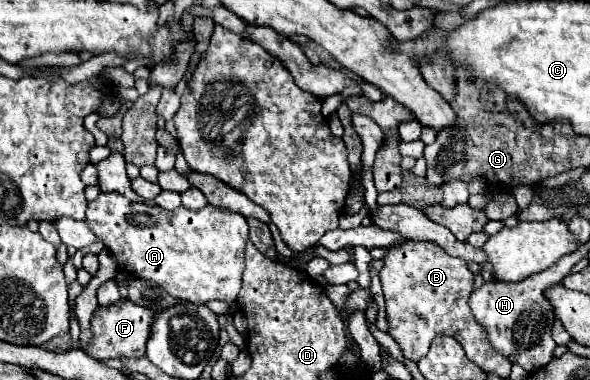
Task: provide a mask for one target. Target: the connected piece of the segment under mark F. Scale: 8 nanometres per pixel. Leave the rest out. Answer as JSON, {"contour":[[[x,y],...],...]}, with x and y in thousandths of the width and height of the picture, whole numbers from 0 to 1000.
{"contour":[[[220,789],[197,795],[190,805],[169,805],[156,837],[159,900],[146,932],[180,947],[180,942],[241,942],[247,932],[247,895],[254,889],[254,853],[261,847],[261,816],[241,811]]]}

